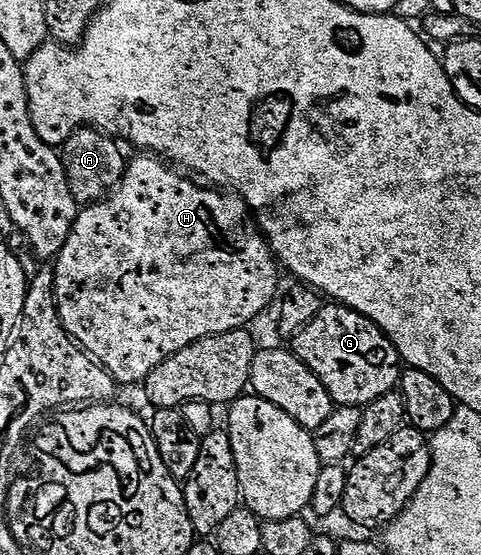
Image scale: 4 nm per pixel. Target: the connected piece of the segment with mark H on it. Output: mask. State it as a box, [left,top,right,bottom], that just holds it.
[54,152,281,387]

